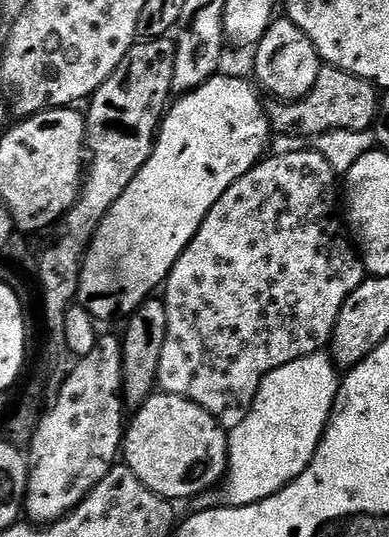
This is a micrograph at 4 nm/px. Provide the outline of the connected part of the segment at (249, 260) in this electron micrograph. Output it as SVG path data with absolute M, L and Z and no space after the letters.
M304 151L291 154L277 154L268 156L266 159L260 161L258 165L254 165L248 173L241 175L241 179L237 179L237 183L233 183L233 187L229 187L229 191L225 191L225 195L221 195L221 199L217 199L215 206L205 215L205 219L201 223L197 235L189 243L189 247L185 247L185 251L179 256L177 263L171 268L171 273L167 276L165 282L165 290L167 289L167 297L165 296L165 304L167 306L167 330L165 331L165 347L161 347L161 367L159 368L159 380L157 382L158 388L162 390L162 392L181 395L185 399L197 403L202 409L209 411L209 415L213 415L213 419L217 419L219 424L229 431L233 427L237 427L237 423L241 423L241 419L245 419L245 415L249 415L249 411L257 399L259 384L263 382L265 375L277 371L277 367L285 367L285 363L293 363L293 359L301 359L305 355L313 355L314 353L326 350L328 346L330 346L331 336L335 330L337 319L341 315L341 307L345 303L345 299L349 299L351 292L365 279L365 270L360 254L357 252L352 238L345 232L345 225L341 220L341 193L340 190L339 193L335 190L335 180L337 180L337 174L334 167L332 167L320 153Z

